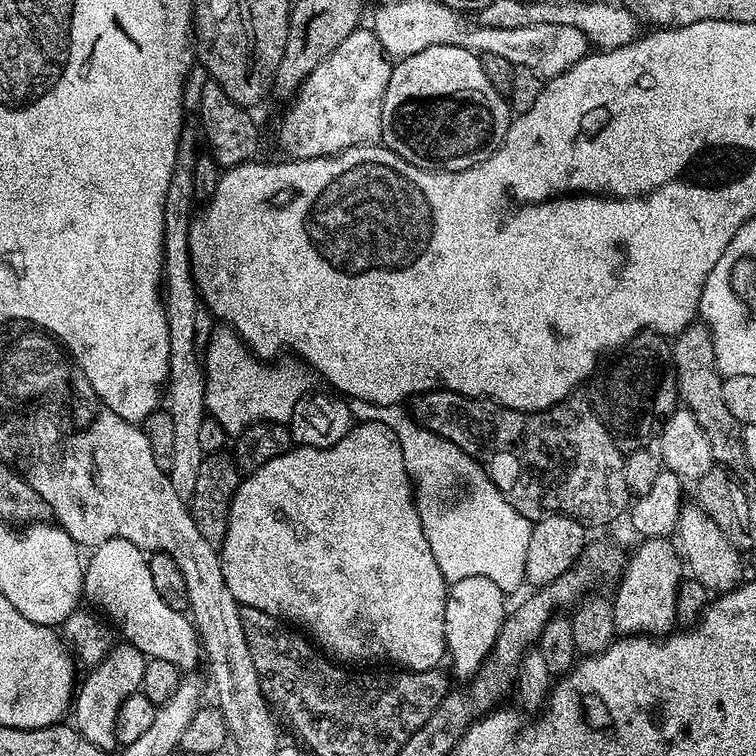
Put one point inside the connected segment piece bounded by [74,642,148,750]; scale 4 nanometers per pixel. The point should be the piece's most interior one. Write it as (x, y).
(99, 697)

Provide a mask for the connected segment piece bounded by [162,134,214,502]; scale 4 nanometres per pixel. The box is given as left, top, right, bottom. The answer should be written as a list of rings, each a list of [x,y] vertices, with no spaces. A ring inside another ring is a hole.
[[[189,134],[181,135],[180,149],[176,152],[174,174],[166,190],[164,203],[164,271],[162,273],[162,299],[164,311],[168,313],[168,382],[166,385],[166,410],[174,418],[174,458],[167,468],[168,477],[178,490],[178,498],[191,501],[196,491],[198,470],[202,466],[205,452],[198,446],[198,430],[206,418],[204,406],[204,366],[202,357],[212,339],[214,317],[200,299],[196,280],[192,277],[190,258],[190,226],[193,222],[194,205],[194,162],[198,155],[196,140]]]

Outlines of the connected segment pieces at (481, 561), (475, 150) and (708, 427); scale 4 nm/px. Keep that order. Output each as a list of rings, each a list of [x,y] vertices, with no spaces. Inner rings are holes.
[[[352,400],[350,407],[361,421],[378,420],[400,437],[402,458],[414,485],[416,509],[420,511],[428,545],[444,579],[455,582],[479,576],[490,578],[490,582],[506,594],[525,587],[526,550],[530,546],[533,521],[518,514],[518,510],[506,502],[479,462],[445,436],[424,427],[419,419],[408,417],[403,407],[395,404],[385,408],[374,407],[361,400]],[[459,484],[468,485],[460,496],[460,504],[451,504]]]
[[[435,44],[399,61],[390,74],[382,102],[380,138],[383,147],[427,172],[457,172],[478,166],[490,158],[490,154],[496,152],[508,133],[510,104],[502,95],[501,89],[499,92],[492,85],[483,62],[485,63],[469,48],[459,48],[453,44]]]
[[[693,322],[676,335],[670,347],[672,369],[676,371],[676,391],[683,407],[689,408],[694,418],[698,418],[698,426],[702,426],[702,434],[706,434],[710,442],[713,461],[733,474],[739,473],[748,462],[744,450],[744,430],[738,418],[730,414],[726,401],[722,399],[722,377],[716,369],[714,342],[710,330],[702,322]]]

